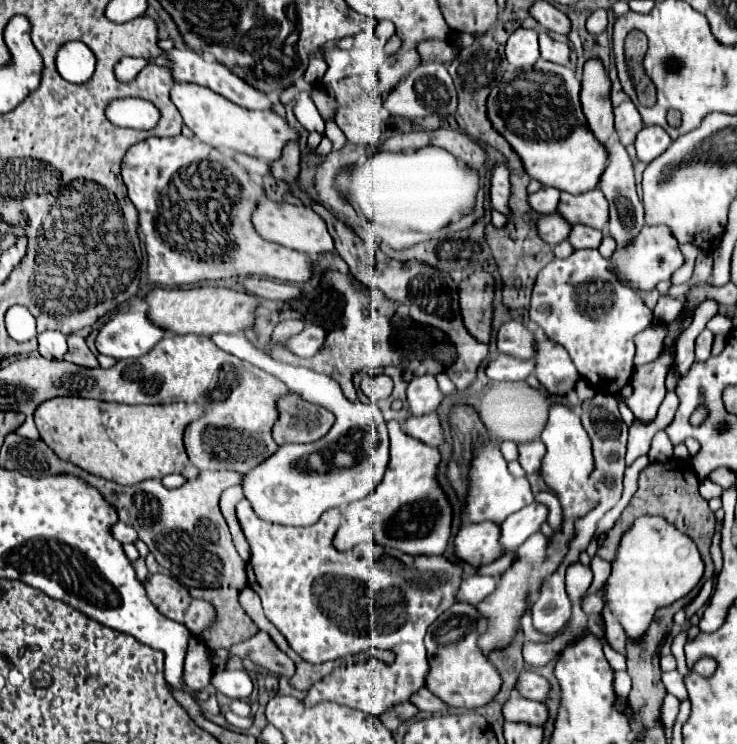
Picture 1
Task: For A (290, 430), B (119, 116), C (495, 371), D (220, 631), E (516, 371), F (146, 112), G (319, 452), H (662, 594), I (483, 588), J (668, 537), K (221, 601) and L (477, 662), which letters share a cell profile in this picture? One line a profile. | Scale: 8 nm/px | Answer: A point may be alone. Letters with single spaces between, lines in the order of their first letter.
A
B F
C E
D K
G
H J
I
L

